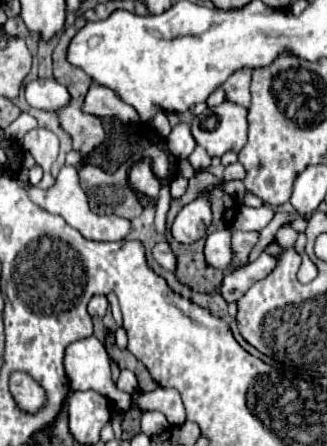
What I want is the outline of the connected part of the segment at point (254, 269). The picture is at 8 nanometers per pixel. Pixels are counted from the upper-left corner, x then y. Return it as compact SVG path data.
M262 252L258 256L256 262L252 264L246 264L244 268L236 270L234 274L230 276L224 276L224 282L222 282L222 296L226 302L236 302L240 300L240 296L258 280L266 278L278 264L278 254L272 256L268 252Z

